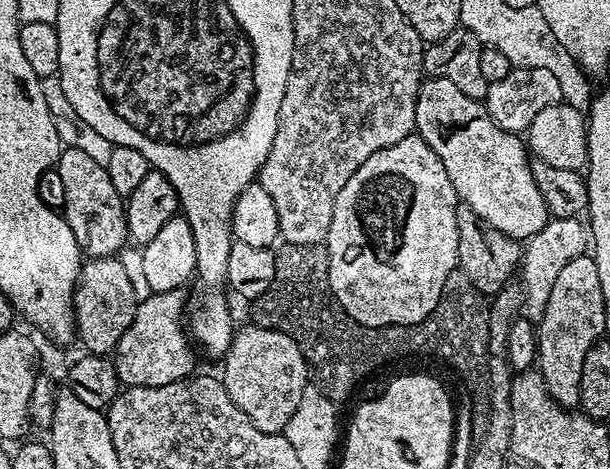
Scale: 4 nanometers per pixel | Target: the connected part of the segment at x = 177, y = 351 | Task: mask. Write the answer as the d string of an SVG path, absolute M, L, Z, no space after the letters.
M182 290L156 291L140 302L133 325L125 329L113 359L120 384L127 387L160 387L188 378L196 370L195 355L183 344L183 306L187 303L183 294Z

